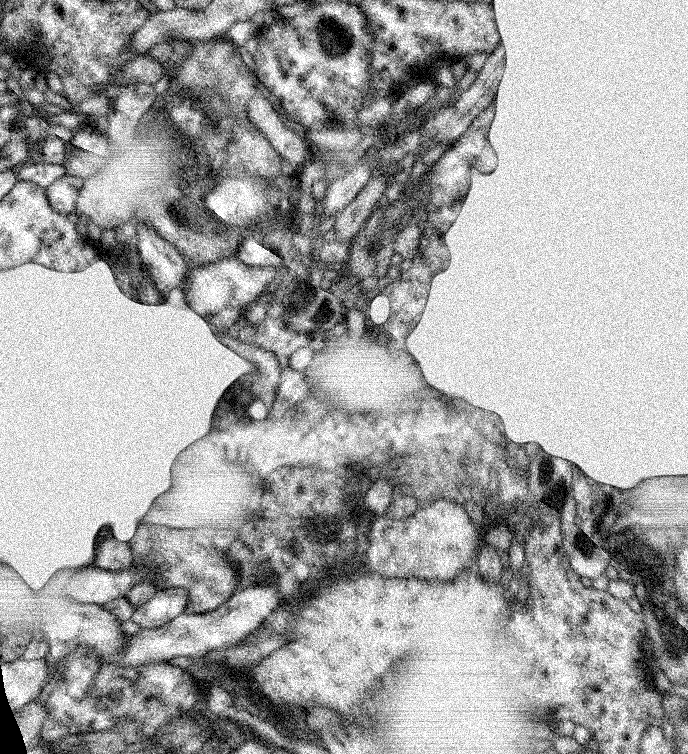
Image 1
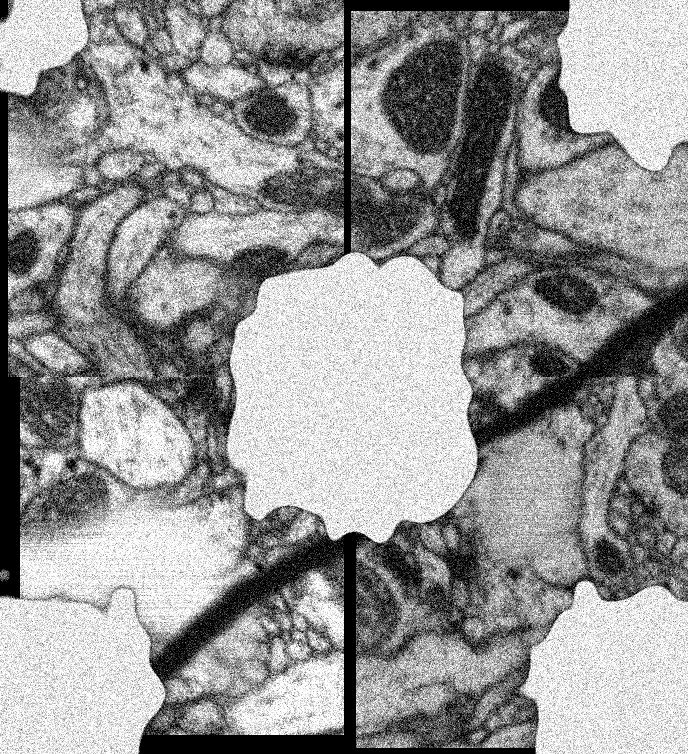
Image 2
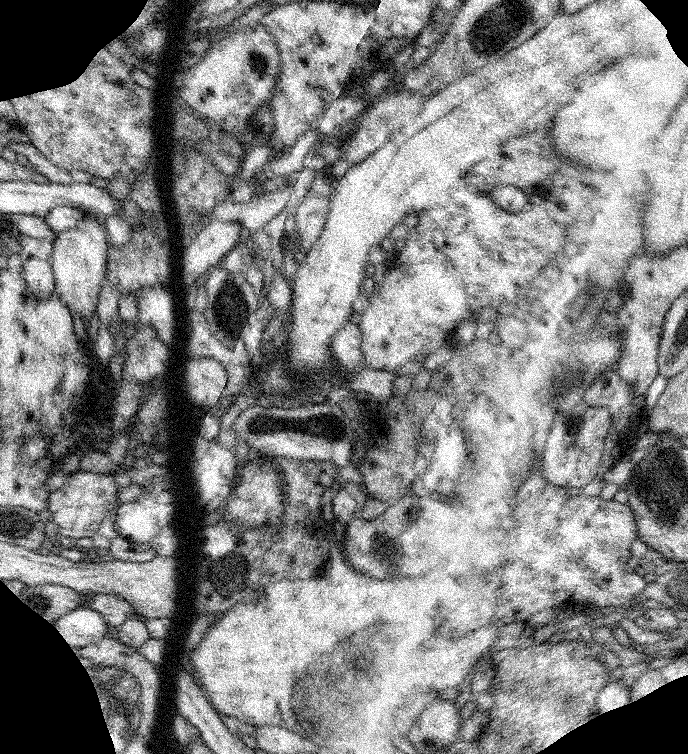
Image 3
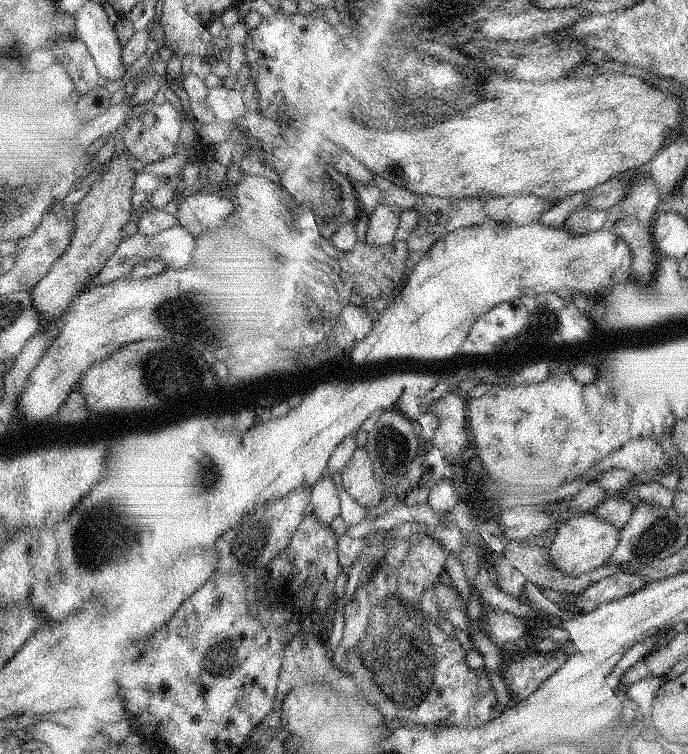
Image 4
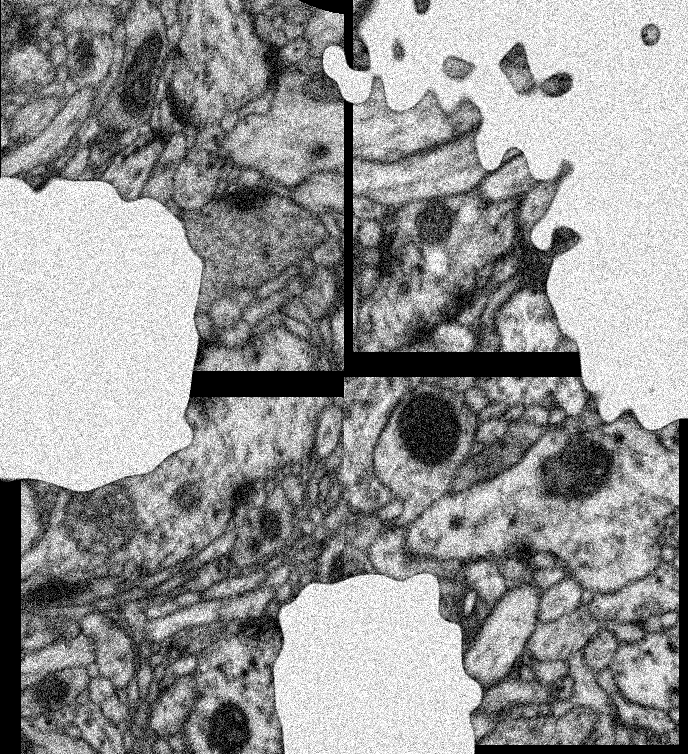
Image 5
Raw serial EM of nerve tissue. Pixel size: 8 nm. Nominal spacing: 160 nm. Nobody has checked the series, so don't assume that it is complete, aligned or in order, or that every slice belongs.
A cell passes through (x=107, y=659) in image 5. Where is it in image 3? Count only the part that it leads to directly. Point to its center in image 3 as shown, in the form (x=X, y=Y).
(x=333, y=55)

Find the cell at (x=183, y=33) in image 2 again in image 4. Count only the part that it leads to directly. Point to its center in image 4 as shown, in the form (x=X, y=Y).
(x=96, y=28)

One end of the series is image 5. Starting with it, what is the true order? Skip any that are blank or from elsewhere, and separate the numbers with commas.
5, 1, 3, 4, 2

